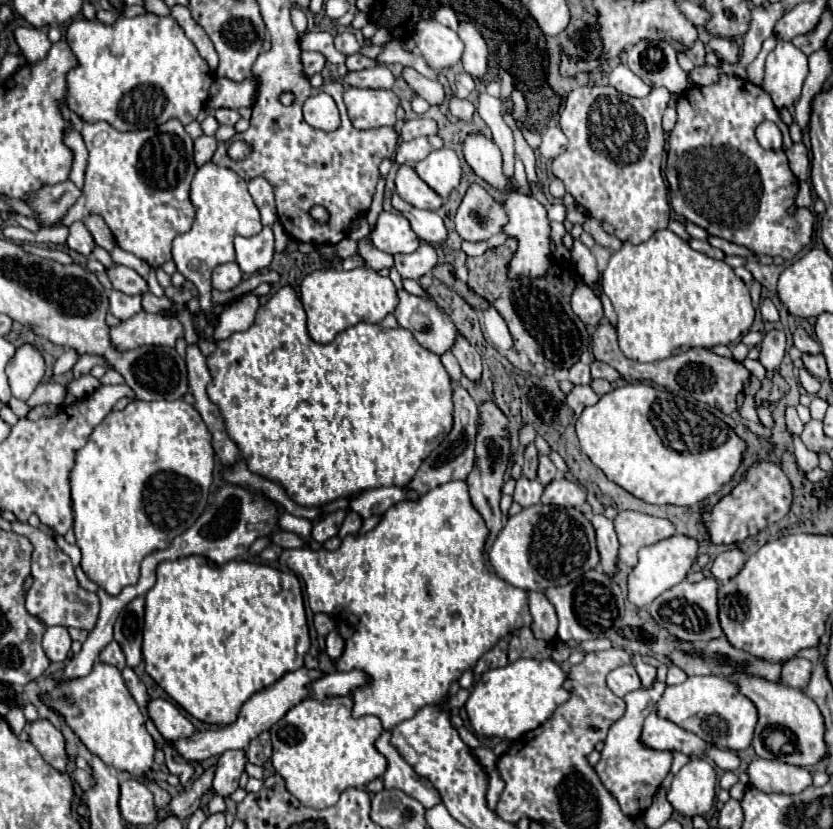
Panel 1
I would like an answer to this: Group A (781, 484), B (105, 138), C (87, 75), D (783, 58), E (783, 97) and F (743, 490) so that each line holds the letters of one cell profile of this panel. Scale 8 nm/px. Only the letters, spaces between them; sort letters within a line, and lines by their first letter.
A F
B
C
D E

